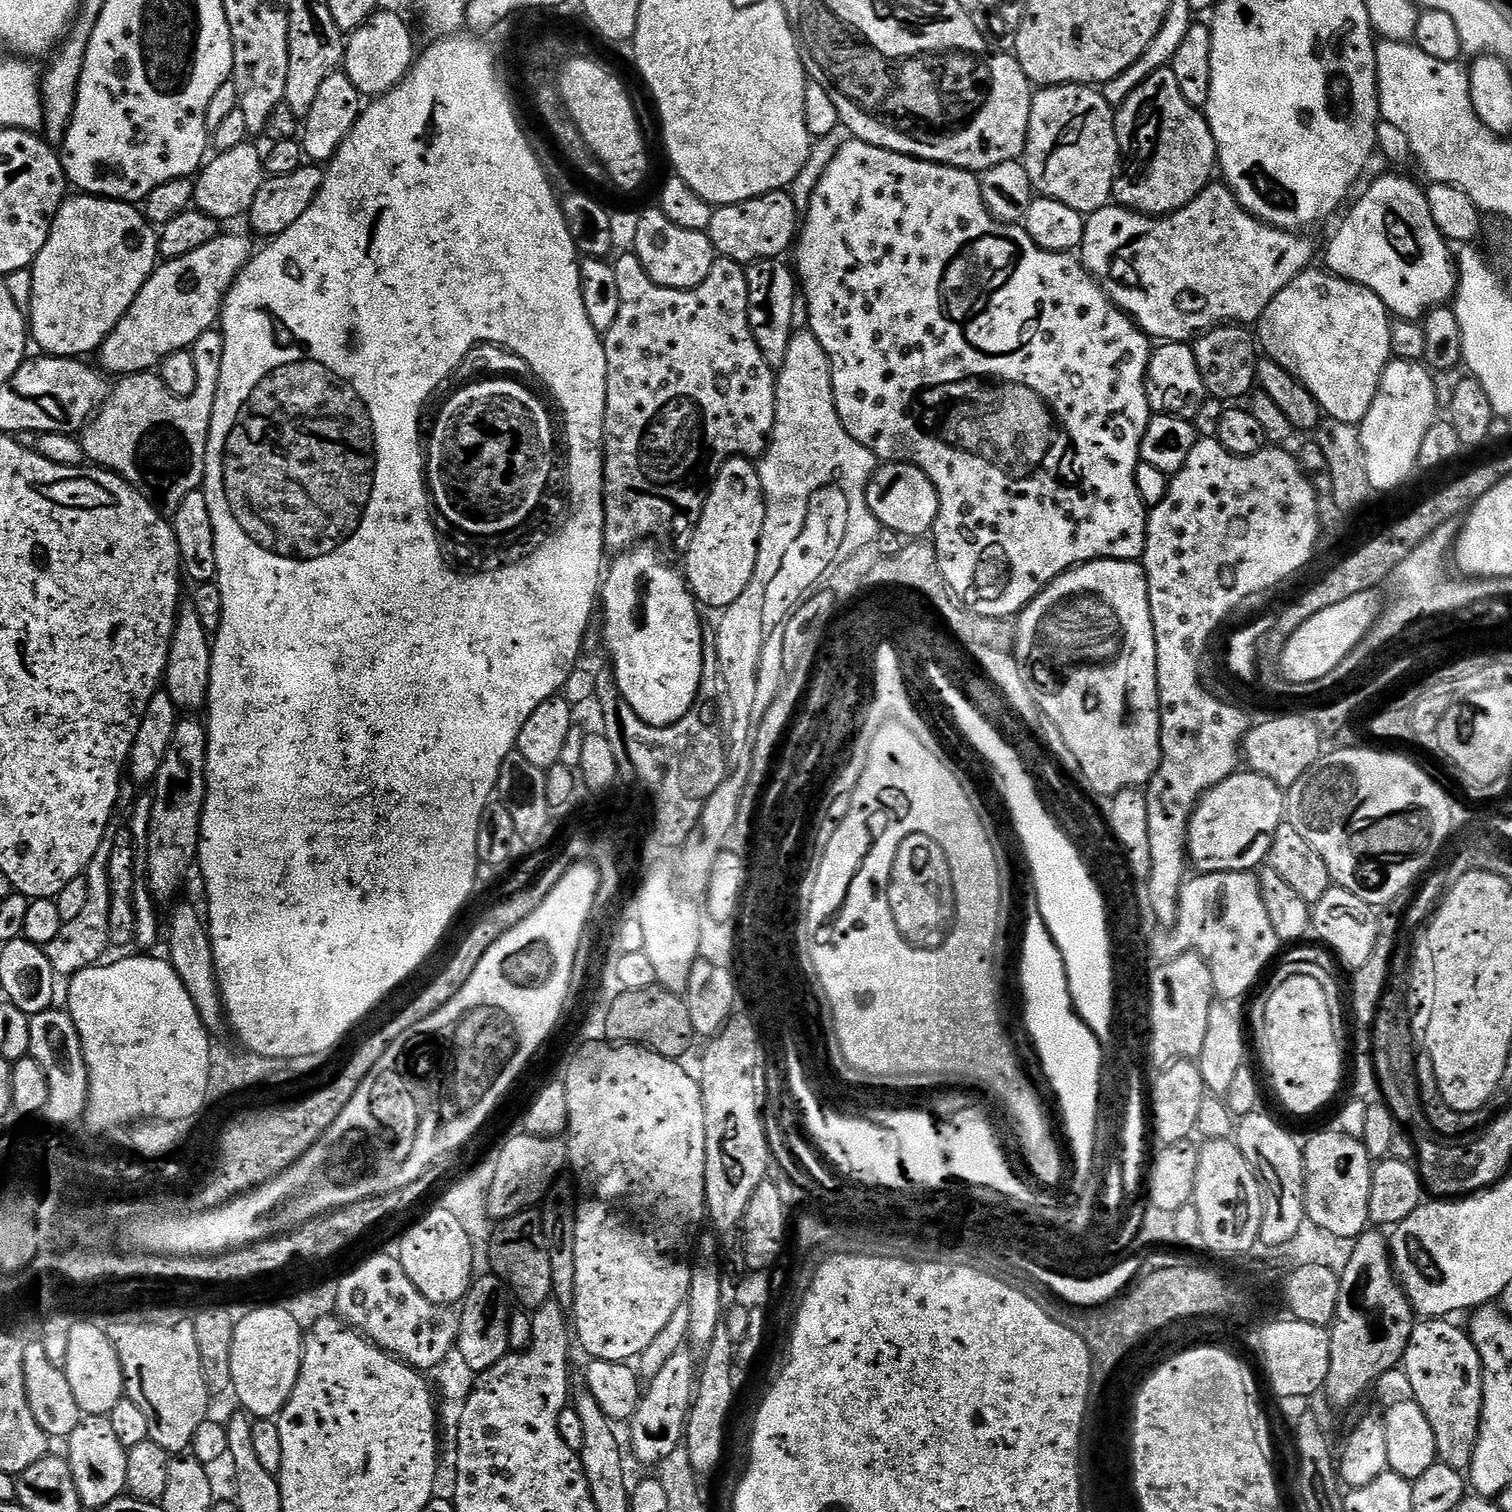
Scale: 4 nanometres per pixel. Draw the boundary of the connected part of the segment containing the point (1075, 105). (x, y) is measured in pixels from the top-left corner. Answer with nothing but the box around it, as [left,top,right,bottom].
[1022,84,1122,214]

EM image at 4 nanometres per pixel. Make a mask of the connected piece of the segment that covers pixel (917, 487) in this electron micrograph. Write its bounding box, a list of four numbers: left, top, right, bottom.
[866,462,938,538]

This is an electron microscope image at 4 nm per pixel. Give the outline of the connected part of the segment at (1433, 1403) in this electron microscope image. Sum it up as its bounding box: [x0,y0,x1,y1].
[1402,1318,1484,1473]

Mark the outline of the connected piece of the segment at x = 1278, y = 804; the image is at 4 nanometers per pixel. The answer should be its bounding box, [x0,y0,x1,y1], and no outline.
[1188,770,1286,873]

